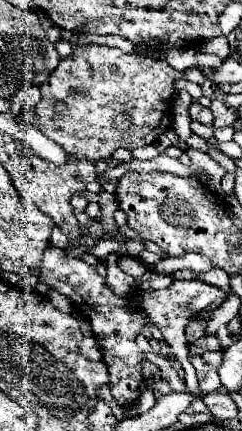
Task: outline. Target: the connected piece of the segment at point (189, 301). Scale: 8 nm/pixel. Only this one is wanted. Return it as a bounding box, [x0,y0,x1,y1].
[140,279,226,394]

